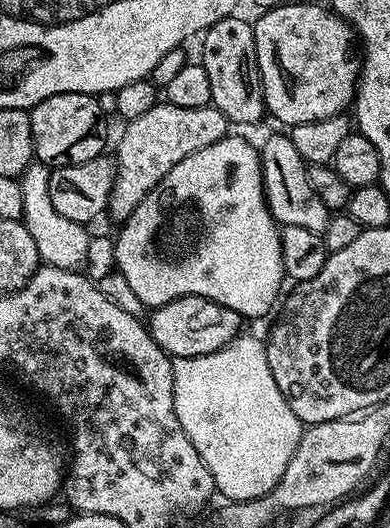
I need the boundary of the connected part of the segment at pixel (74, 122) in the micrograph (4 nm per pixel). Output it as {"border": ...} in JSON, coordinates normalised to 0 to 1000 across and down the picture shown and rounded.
{"border":[[[154,176],[105,186],[97,199],[72,208],[85,258],[85,295],[108,313],[200,313],[262,295],[272,288],[269,265],[279,259],[279,237],[272,214],[259,208],[246,182],[236,176]]]}

